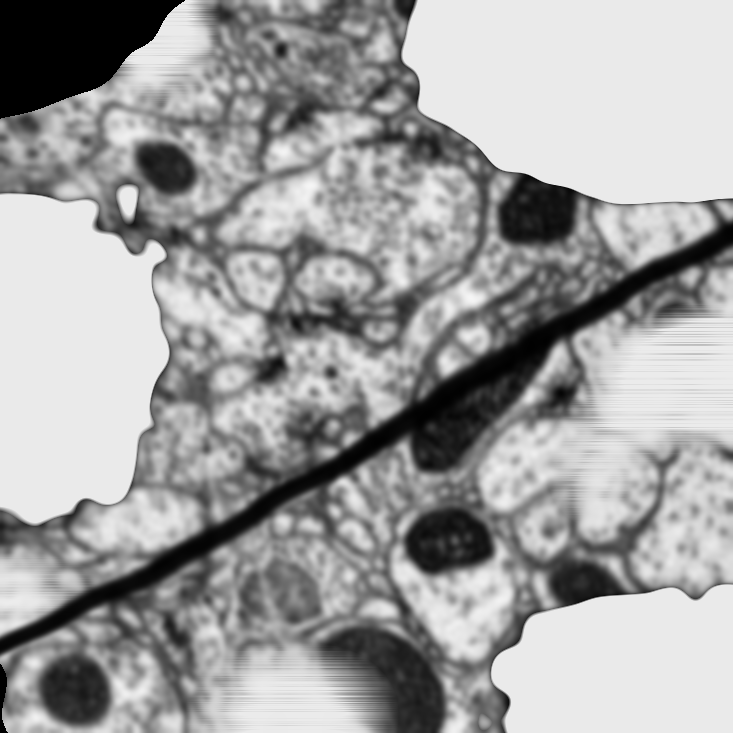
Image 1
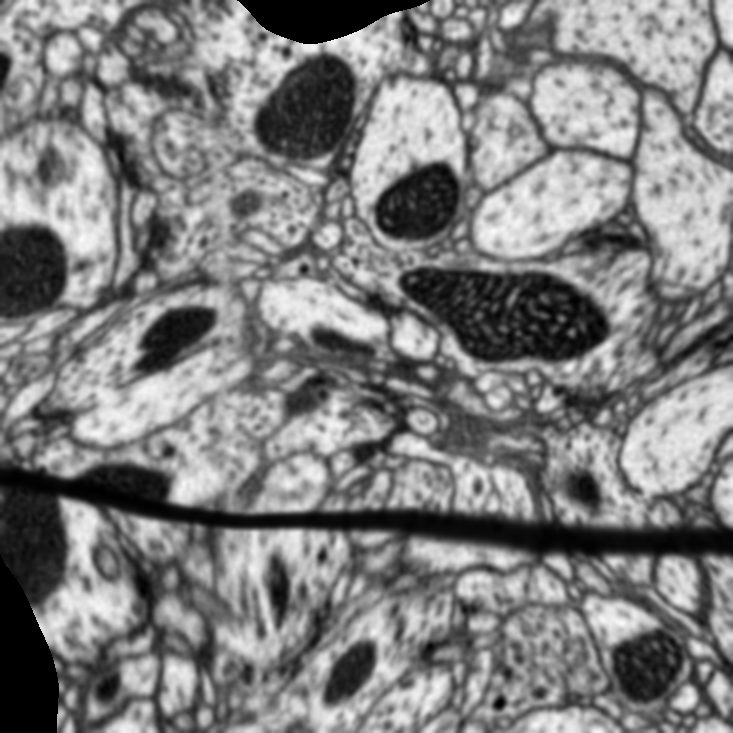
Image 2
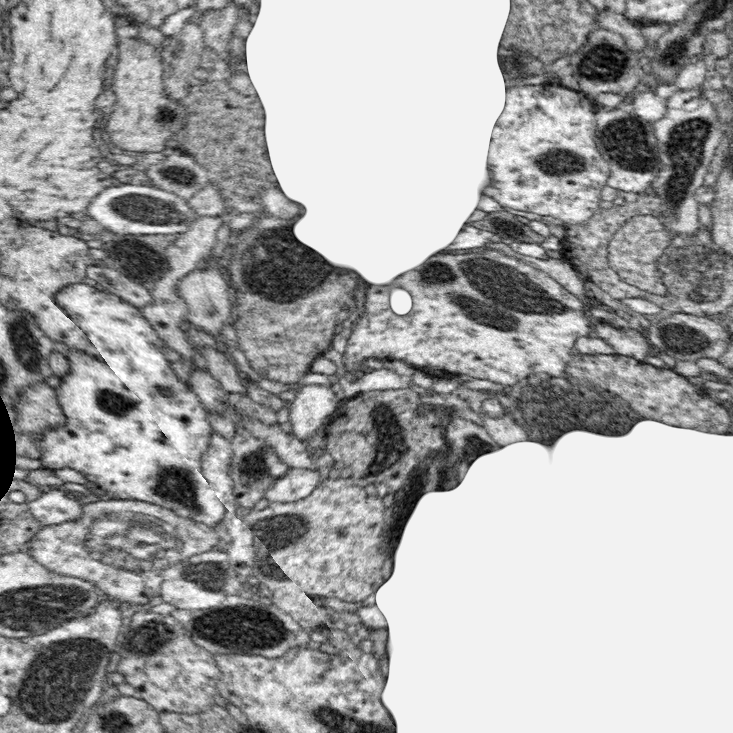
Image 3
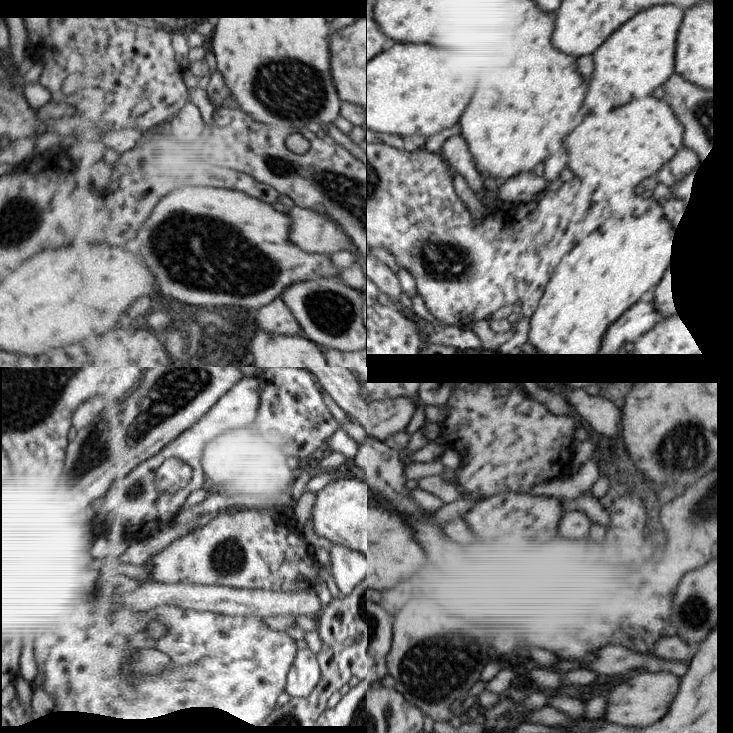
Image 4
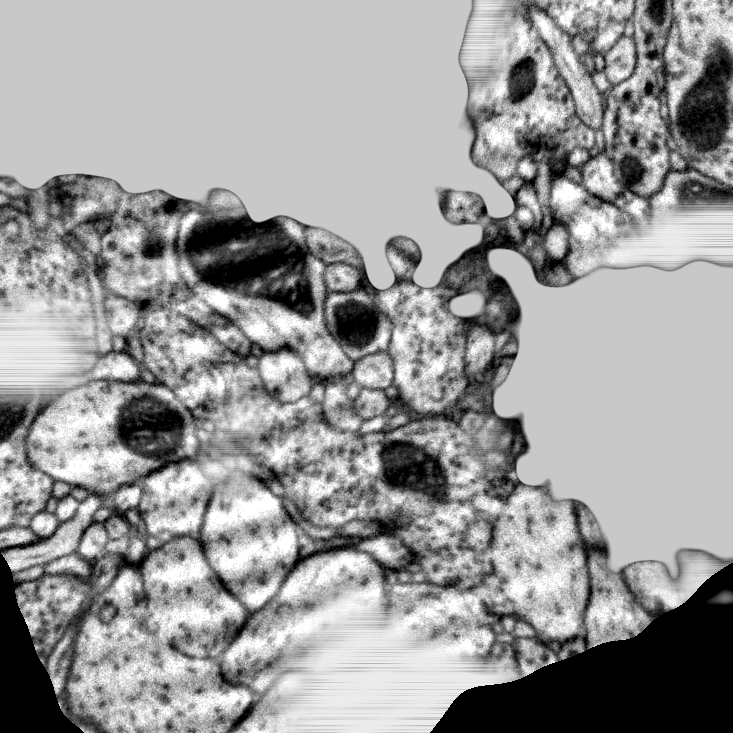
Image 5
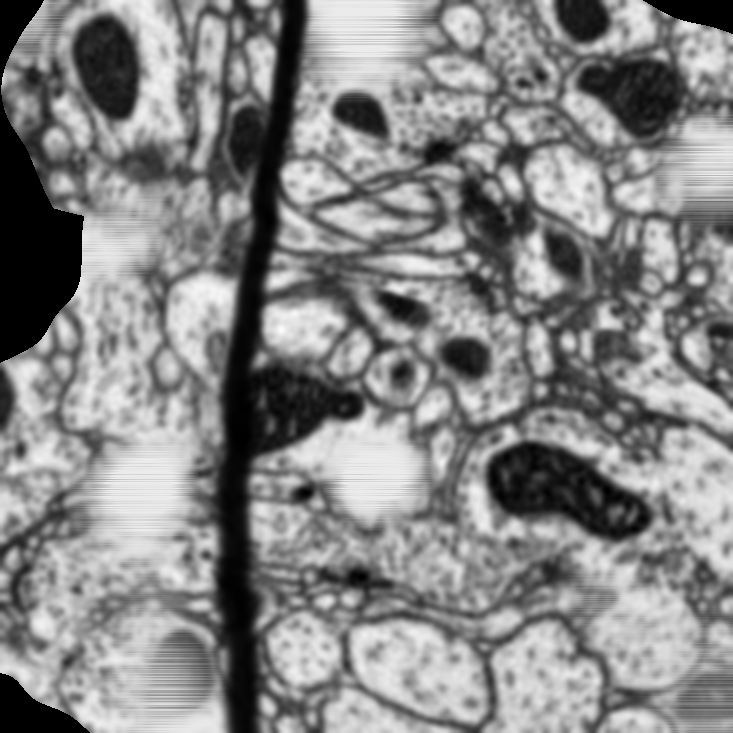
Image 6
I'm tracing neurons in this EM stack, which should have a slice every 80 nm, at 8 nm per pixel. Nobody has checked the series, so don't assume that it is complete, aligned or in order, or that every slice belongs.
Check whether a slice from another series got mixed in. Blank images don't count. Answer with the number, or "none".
3

